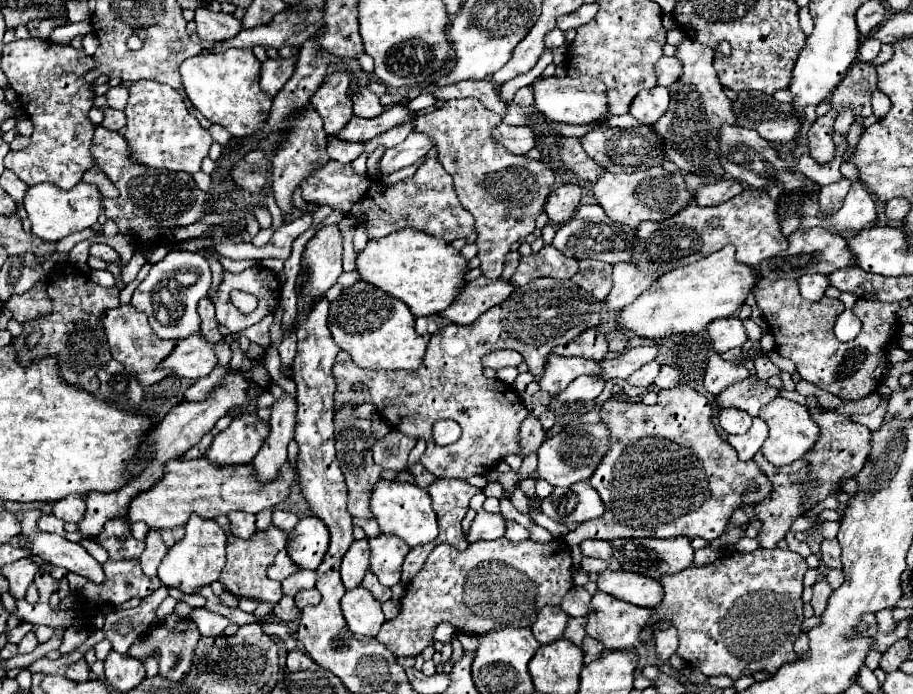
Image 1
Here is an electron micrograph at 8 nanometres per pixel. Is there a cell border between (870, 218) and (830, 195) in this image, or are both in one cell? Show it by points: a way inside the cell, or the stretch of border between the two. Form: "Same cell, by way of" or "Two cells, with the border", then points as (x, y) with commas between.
Two cells, with the border (831, 215), (835, 214), (842, 207), (846, 194), (848, 194), (848, 190), (850, 190), (850, 180), (843, 177)

